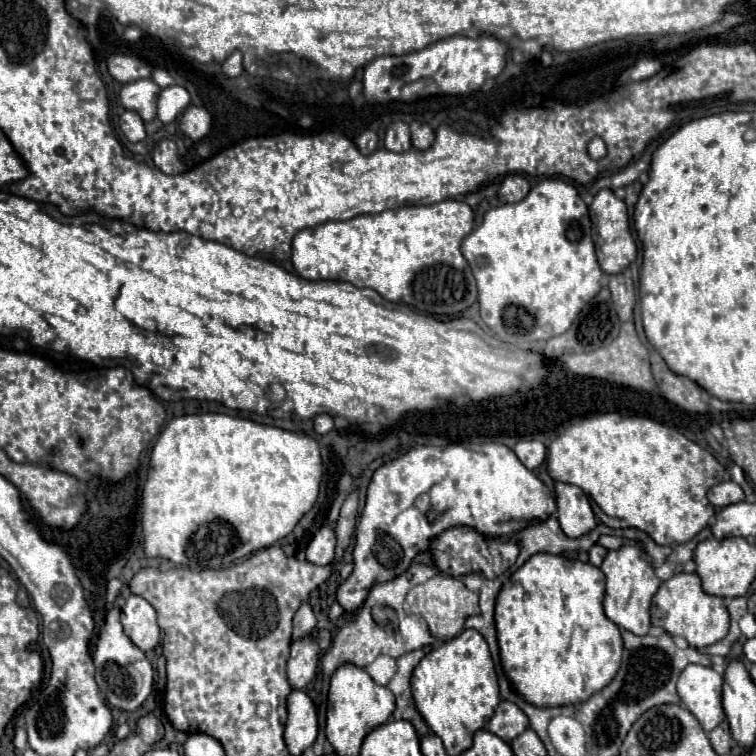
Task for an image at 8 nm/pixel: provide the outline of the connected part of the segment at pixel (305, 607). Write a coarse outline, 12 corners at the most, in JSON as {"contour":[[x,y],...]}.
{"contour":[[308,601],[293,619],[293,641],[309,635],[317,619]]}

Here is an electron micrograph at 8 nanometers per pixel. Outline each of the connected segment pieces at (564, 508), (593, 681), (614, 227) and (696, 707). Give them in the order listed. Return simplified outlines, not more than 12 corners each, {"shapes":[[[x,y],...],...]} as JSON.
{"shapes":[[[555,483],[557,519],[577,539],[597,527],[579,487]],[[537,553],[495,603],[501,663],[535,707],[619,671],[601,569]],[[611,189],[589,205],[601,269],[621,273],[637,257],[627,207]],[[685,667],[681,703],[705,733],[725,721],[723,677],[713,667]]]}

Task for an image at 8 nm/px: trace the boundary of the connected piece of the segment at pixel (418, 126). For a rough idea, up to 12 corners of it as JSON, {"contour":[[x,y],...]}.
{"contour":[[411,123],[413,147],[429,147],[433,129],[427,123]]}

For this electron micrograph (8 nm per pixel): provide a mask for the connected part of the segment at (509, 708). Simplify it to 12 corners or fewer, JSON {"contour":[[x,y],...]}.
{"contour":[[501,701],[489,731],[511,743],[529,727],[527,715]]}

